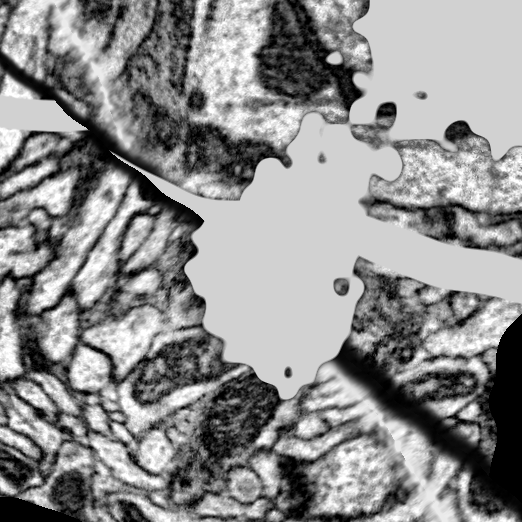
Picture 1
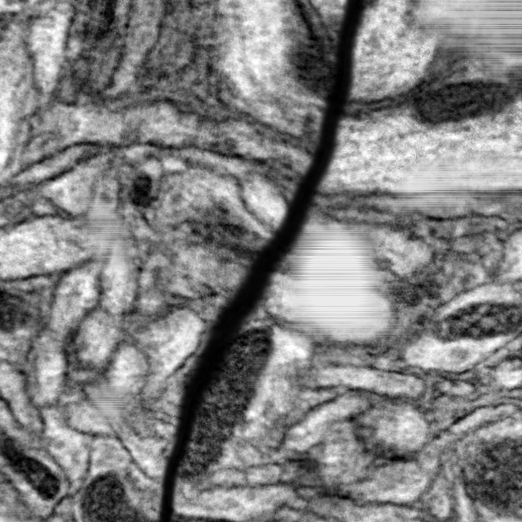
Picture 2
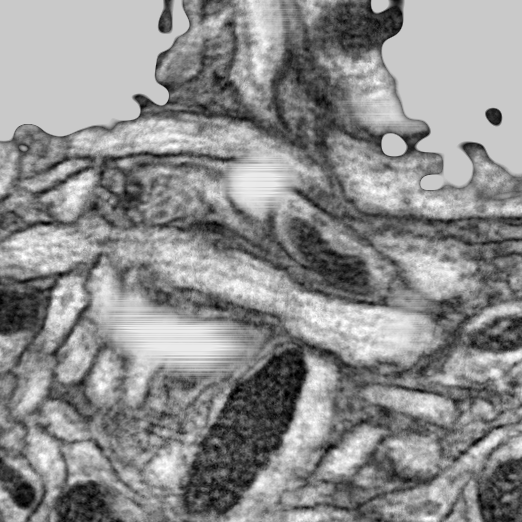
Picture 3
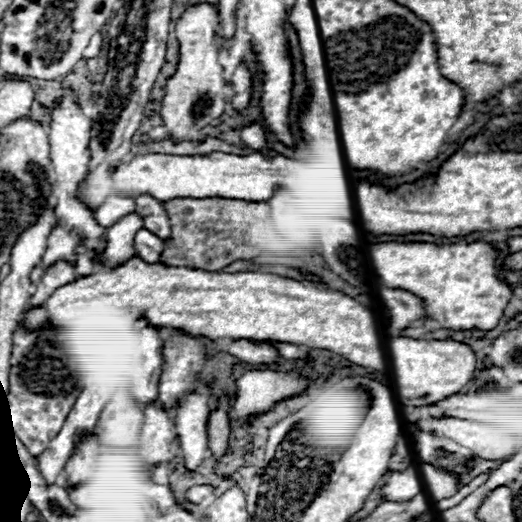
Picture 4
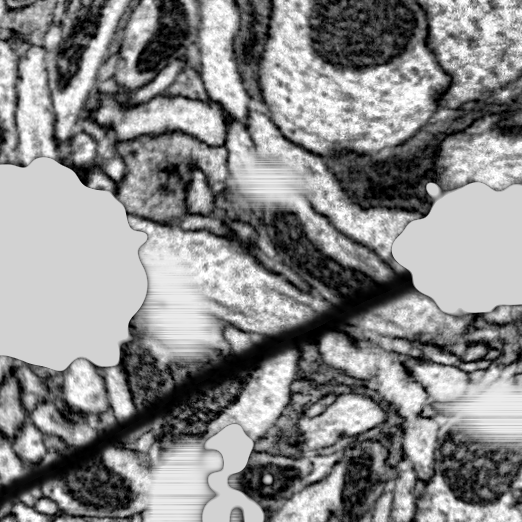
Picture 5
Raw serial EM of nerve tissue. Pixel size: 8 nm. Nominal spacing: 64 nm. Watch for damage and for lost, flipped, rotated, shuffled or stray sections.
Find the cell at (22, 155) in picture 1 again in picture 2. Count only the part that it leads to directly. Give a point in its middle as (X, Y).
(39, 149)

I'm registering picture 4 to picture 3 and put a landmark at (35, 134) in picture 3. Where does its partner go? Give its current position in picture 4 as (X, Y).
(72, 176)

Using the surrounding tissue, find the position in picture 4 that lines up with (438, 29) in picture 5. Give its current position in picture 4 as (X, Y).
(439, 44)

